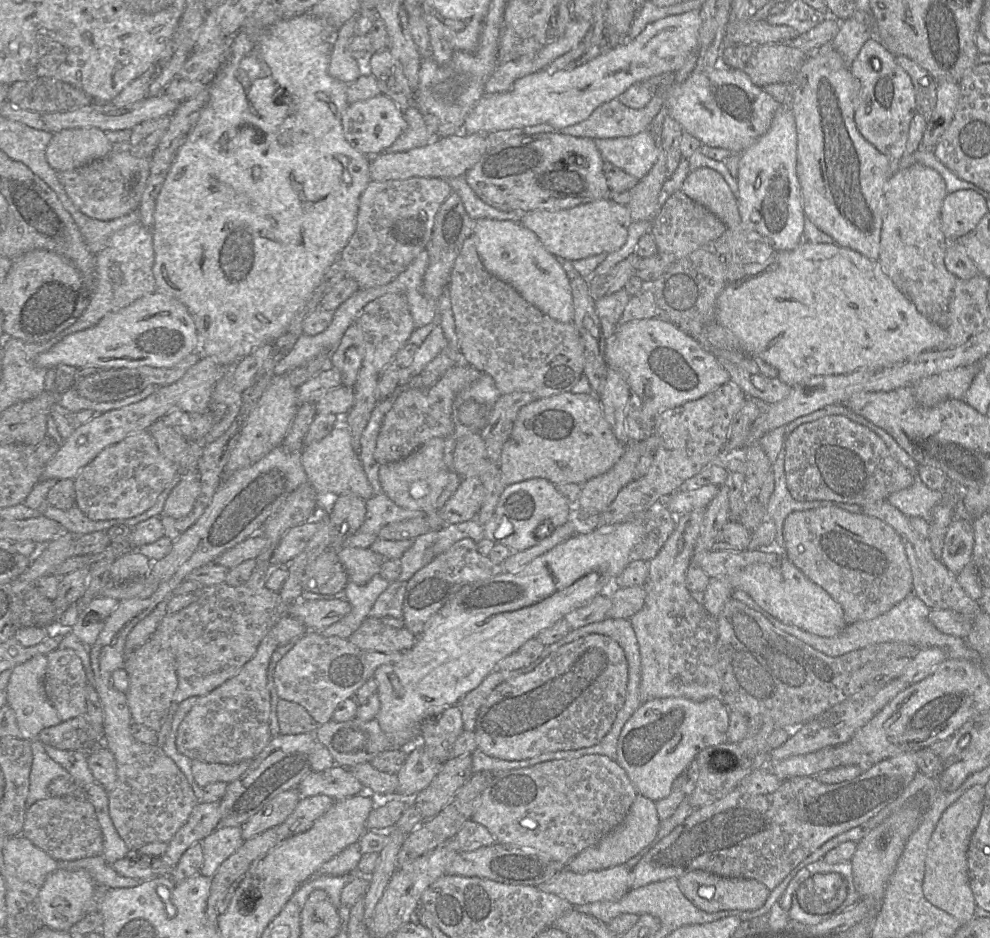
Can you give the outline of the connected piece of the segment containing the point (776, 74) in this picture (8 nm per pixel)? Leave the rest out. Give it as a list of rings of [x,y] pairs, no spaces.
[[[787,44],[757,45],[744,71],[761,88],[772,84],[792,86],[806,59],[804,52]]]

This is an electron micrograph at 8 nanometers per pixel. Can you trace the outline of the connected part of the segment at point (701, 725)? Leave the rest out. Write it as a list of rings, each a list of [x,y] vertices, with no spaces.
[[[683,697],[643,702],[625,723],[617,743],[617,764],[624,769],[638,793],[654,802],[666,798],[676,778],[703,749],[725,743],[730,713],[722,700],[694,701]]]

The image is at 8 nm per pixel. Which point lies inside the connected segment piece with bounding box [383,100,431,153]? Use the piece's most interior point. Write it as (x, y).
(416, 135)

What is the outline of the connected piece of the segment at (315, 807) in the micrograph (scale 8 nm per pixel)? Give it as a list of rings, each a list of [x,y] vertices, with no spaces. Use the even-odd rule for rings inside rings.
[[[325,795],[302,797],[293,813],[278,826],[281,838],[293,838],[296,834],[310,829],[317,819],[323,816],[335,803]]]

